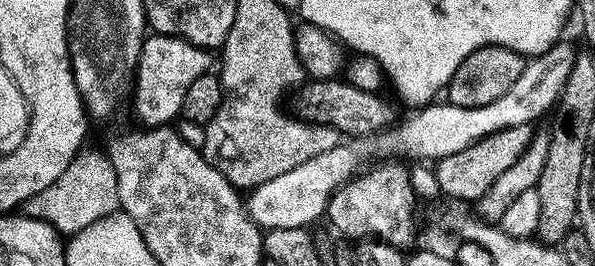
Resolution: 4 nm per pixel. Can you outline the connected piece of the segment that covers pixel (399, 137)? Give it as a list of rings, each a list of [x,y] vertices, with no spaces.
[[[563,38],[547,53],[530,59],[510,92],[493,104],[484,105],[483,108],[467,109],[452,106],[448,102],[436,103],[424,107],[403,126],[398,125],[381,137],[357,138],[338,143],[330,152],[323,152],[294,172],[271,180],[269,184],[261,185],[252,191],[249,196],[251,200],[248,199],[247,202],[247,213],[265,232],[286,228],[308,229],[320,216],[322,219],[328,211],[330,200],[341,187],[352,181],[354,176],[369,164],[367,163],[369,160],[376,161],[375,158],[381,153],[391,156],[393,152],[401,152],[415,158],[431,158],[431,161],[437,162],[455,152],[466,151],[479,140],[506,131],[507,128],[534,125],[548,111],[550,113],[560,101],[562,90],[566,87],[571,71],[577,63],[578,53],[578,47],[575,48],[568,38]]]

